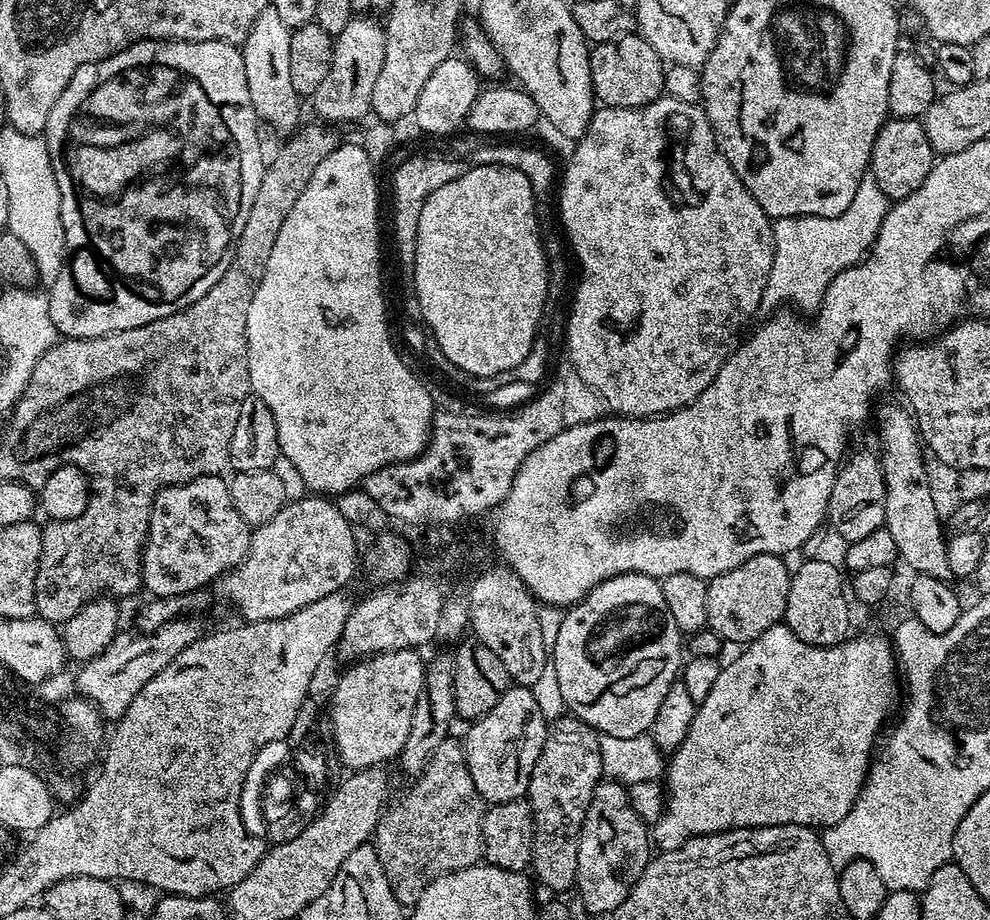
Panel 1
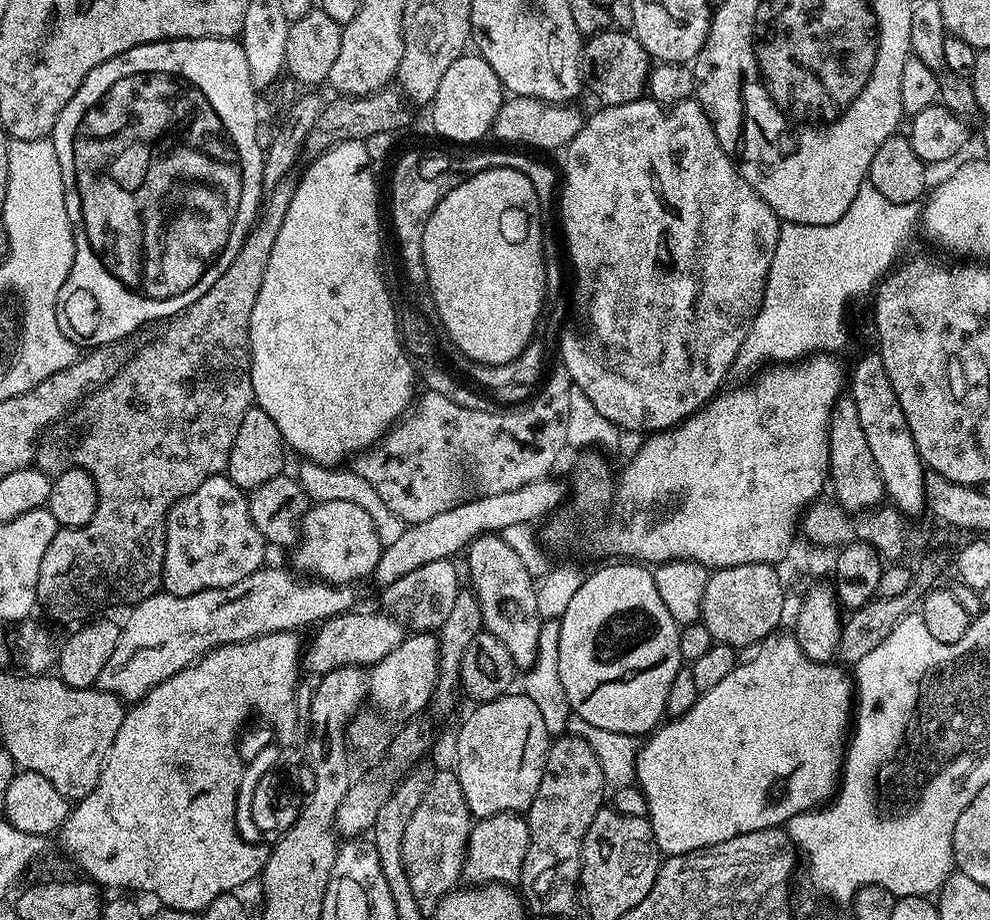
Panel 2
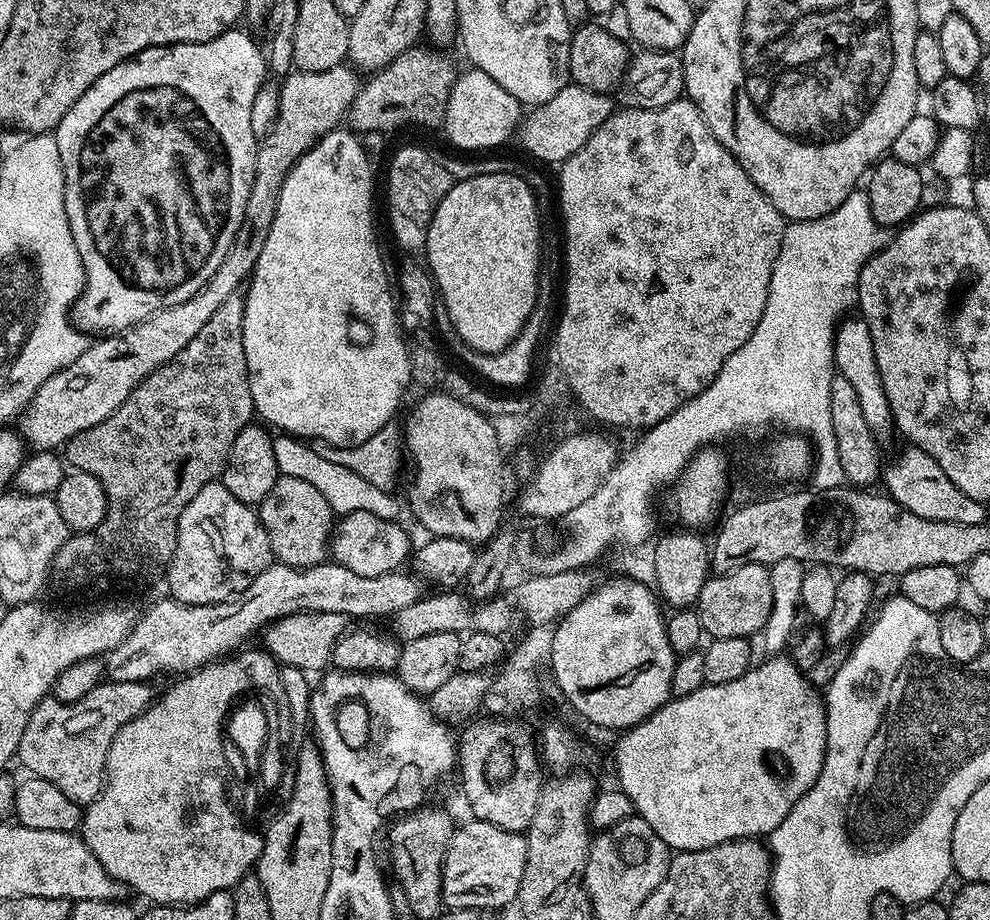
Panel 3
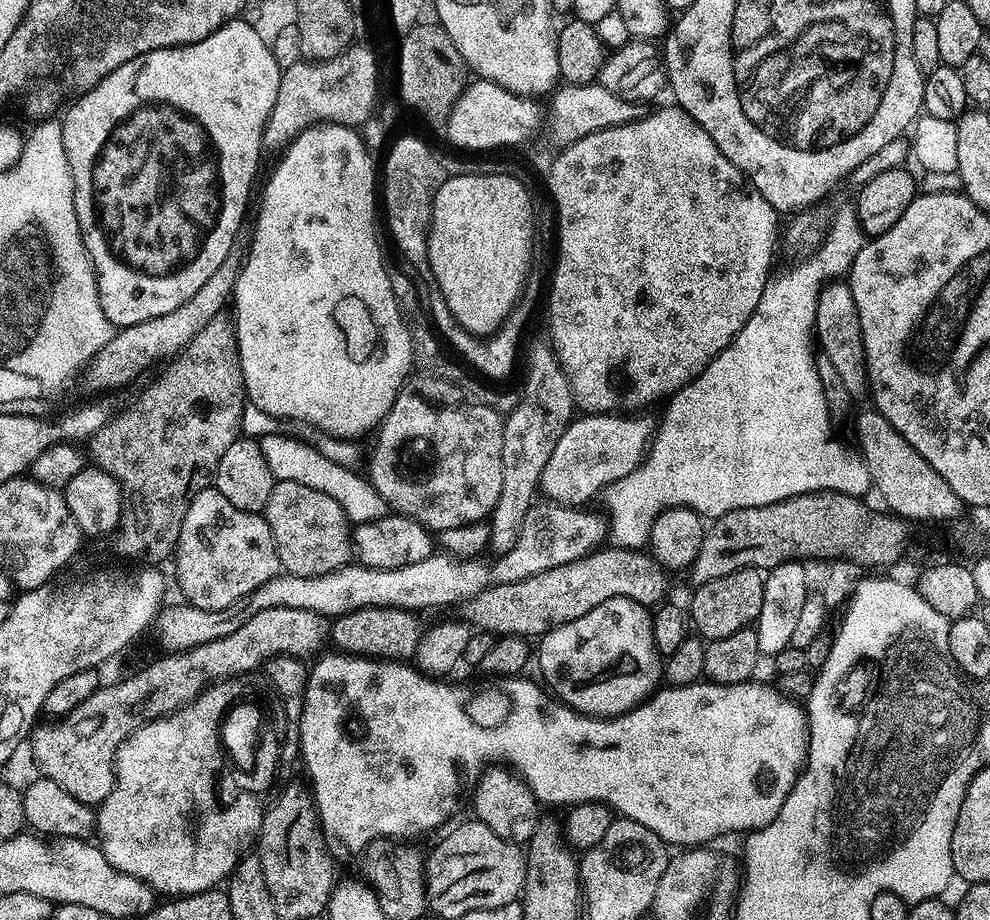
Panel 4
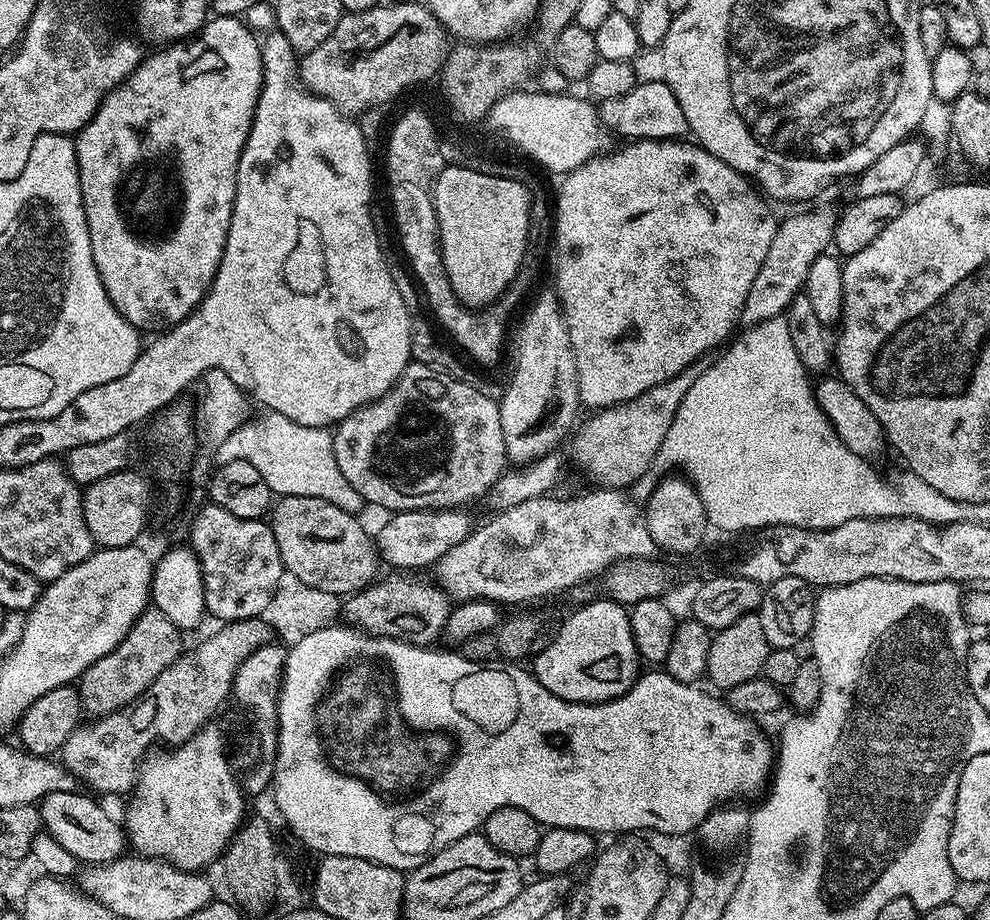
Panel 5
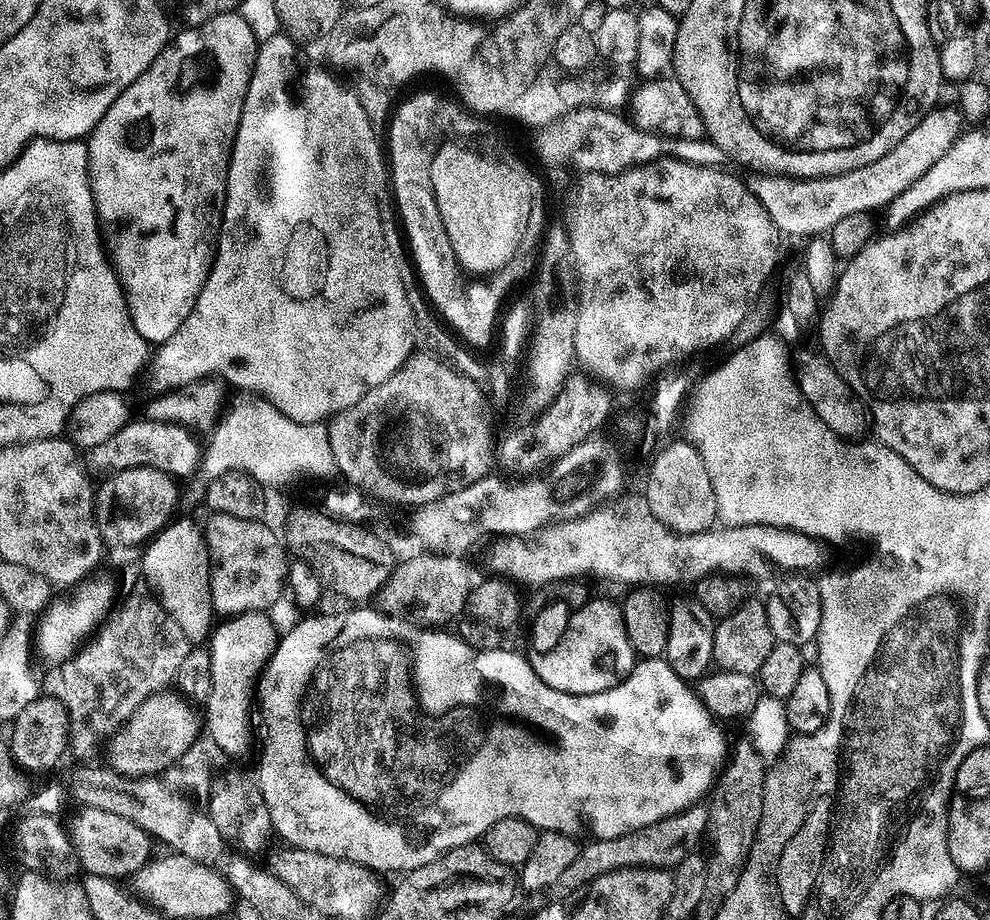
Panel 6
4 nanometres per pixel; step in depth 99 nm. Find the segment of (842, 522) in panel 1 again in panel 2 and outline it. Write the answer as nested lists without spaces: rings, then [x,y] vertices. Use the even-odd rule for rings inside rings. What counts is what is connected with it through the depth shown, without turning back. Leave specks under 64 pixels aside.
[[[841,394],[832,407],[832,417],[828,423],[828,471],[830,488],[836,491],[835,503],[847,512],[863,514],[875,509],[881,503],[880,499],[885,499],[882,476],[870,454],[861,419],[858,418],[857,403],[849,394]]]

